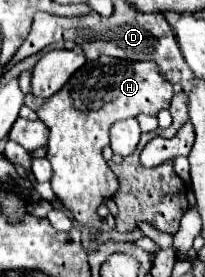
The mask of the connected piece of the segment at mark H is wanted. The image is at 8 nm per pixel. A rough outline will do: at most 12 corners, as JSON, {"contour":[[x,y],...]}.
{"contour":[[100,56],[38,110],[52,190],[96,240],[110,126],[170,106],[156,62]]}

